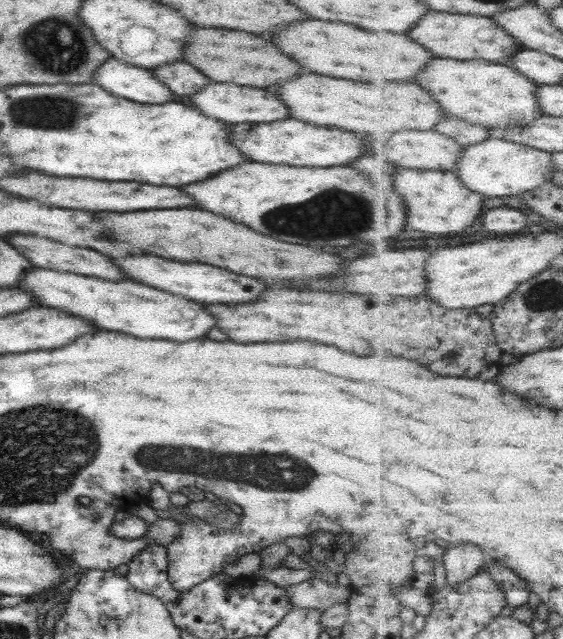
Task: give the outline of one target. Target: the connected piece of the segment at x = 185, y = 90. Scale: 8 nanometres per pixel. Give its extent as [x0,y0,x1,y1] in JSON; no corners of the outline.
[151,61,208,95]

